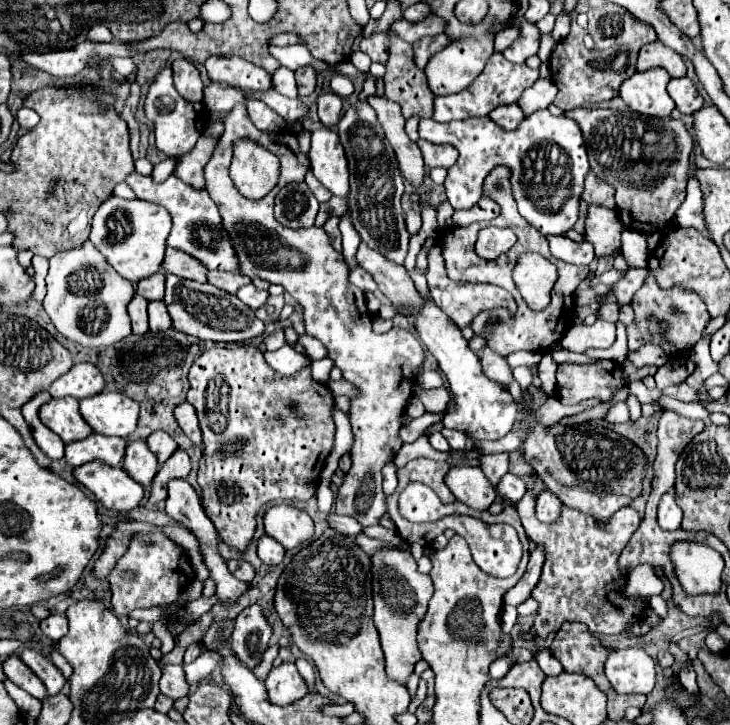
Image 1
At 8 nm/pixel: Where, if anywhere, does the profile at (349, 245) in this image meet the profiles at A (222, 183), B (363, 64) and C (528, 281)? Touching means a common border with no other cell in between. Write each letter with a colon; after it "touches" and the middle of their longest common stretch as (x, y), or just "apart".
A: touches (345, 261)
B: apart
C: apart

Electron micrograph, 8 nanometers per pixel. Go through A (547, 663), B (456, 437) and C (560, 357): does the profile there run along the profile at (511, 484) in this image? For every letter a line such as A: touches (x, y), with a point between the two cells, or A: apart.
A: apart
B: apart
C: apart

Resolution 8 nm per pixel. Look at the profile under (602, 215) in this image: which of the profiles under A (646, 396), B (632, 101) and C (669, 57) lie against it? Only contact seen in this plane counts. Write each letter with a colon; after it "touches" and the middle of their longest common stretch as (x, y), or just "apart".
A: apart
B: apart
C: apart

